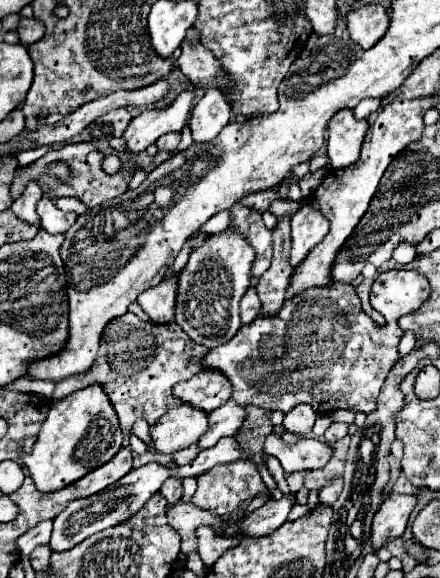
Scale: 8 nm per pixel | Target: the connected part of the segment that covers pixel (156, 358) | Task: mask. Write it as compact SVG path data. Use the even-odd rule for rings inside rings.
M126 313L124 317L118 317L106 325L94 365L86 373L76 373L74 377L58 381L52 399L58 401L74 391L98 383L108 395L120 419L122 433L130 435L136 419L142 417L152 425L168 409L182 405L172 395L172 387L178 381L190 379L198 371L202 371L204 369L202 357L206 353L208 349L204 345L194 343L182 329L178 329L176 323L170 325L144 323L134 313Z

